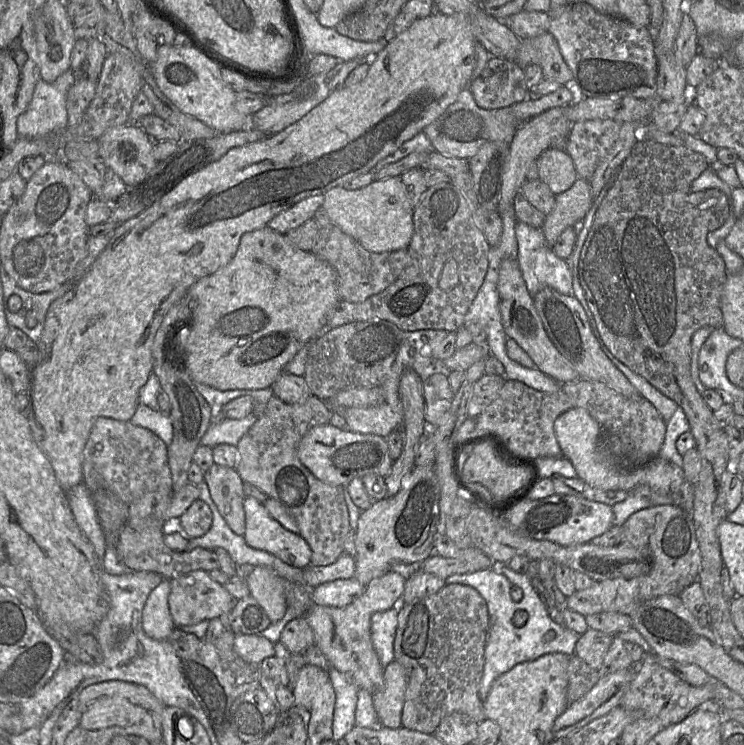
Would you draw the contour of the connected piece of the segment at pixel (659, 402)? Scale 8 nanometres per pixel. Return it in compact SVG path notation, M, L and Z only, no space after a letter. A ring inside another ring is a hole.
M600 343L600 346L608 359L625 375L639 394L657 409L662 419L667 423L673 416L678 405L658 391L643 377L631 371L626 365L619 361L603 343Z

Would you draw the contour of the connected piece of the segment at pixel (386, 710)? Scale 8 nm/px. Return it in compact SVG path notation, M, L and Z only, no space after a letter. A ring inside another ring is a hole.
M397 661L384 668L384 684L372 694L373 706L383 727L402 727L401 715L407 688L407 671Z

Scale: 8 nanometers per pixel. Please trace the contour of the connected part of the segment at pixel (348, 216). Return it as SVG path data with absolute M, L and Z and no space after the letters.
M400 177L374 180L357 190L334 187L324 194L322 207L337 227L369 251L381 253L409 246L414 231L413 207Z

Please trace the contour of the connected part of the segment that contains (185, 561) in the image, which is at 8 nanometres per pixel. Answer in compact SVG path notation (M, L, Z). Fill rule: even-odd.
M154 518L136 520L133 526L127 521L120 531L116 554L129 569L157 573L163 580L171 580L195 570L220 570L217 556L211 550L198 547L190 551L175 552L169 549L163 542L162 522Z

